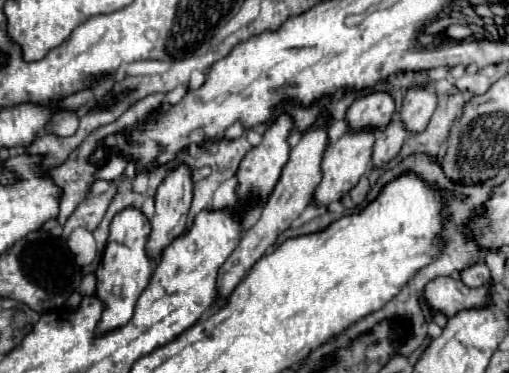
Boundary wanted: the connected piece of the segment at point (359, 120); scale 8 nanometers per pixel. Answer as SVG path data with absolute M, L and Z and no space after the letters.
M373 92L363 98L357 98L347 110L345 118L349 130L383 130L395 112L395 102L387 92Z

